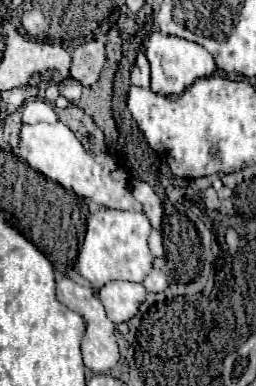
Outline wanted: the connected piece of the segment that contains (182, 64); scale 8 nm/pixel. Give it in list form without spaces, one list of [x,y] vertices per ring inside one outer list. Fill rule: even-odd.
[[[152,32],[146,42],[146,58],[152,66],[152,92],[162,96],[178,96],[198,78],[212,76],[216,72],[214,58],[200,44],[182,40],[176,36],[166,36],[162,32]]]

